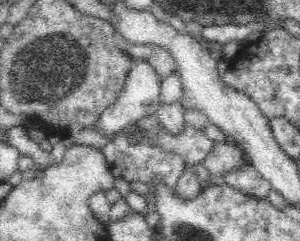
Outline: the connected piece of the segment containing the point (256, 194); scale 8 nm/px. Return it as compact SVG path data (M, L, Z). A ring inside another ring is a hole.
M248 163L243 169L225 176L228 187L241 191L253 199L265 201L271 190L270 184Z

